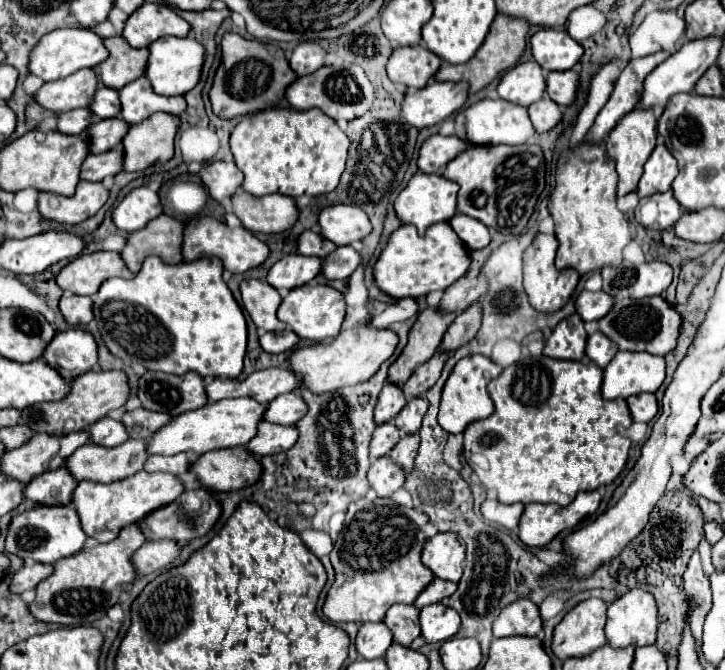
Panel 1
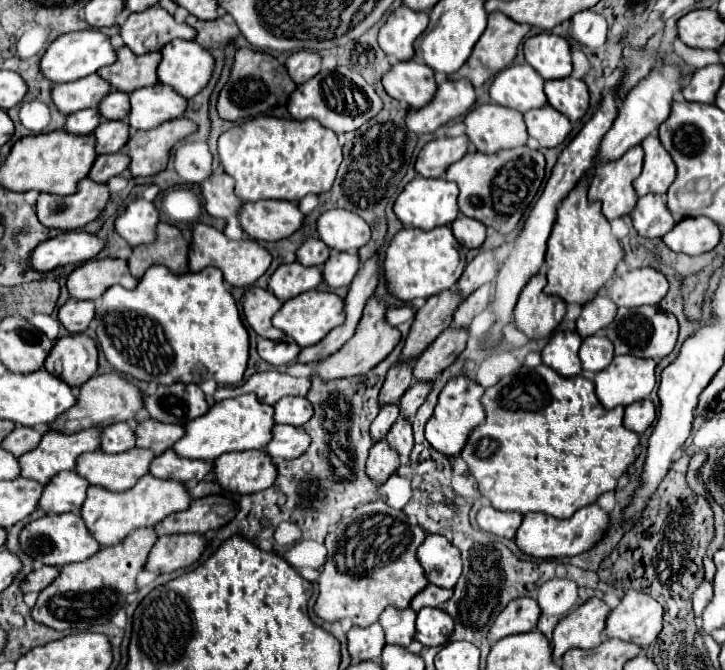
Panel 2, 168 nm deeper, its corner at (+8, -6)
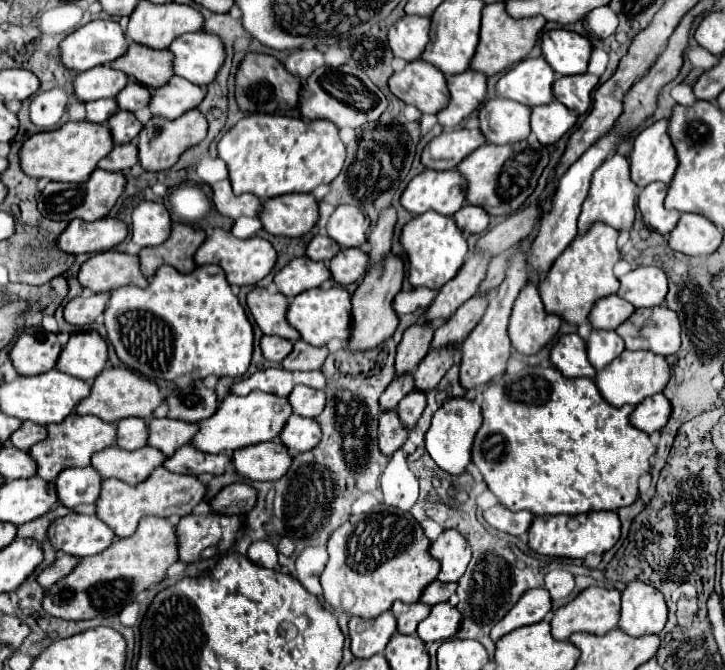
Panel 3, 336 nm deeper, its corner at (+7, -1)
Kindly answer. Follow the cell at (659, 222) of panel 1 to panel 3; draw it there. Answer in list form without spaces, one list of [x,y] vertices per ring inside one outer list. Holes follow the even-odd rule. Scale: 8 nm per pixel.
[[[651,183],[639,193],[639,211],[643,213],[643,223],[645,227],[667,235],[679,221],[677,211],[669,211],[663,207],[663,199],[667,195],[667,185],[665,183]]]

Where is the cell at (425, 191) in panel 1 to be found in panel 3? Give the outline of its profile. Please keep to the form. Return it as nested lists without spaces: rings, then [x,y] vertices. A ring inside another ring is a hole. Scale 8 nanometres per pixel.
[[[425,169],[405,187],[401,205],[411,215],[437,211],[441,215],[455,215],[465,203],[465,179],[453,171]]]

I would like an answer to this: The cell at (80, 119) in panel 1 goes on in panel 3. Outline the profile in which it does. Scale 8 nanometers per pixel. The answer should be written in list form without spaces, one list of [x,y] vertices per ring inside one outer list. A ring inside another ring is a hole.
[[[115,99],[105,101],[89,101],[87,103],[87,121],[91,123],[107,123],[107,119],[117,113]]]

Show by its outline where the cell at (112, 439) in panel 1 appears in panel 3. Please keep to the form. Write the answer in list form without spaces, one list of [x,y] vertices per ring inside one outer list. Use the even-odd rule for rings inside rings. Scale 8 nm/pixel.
[[[139,417],[117,421],[117,447],[133,451],[147,445],[147,423]]]

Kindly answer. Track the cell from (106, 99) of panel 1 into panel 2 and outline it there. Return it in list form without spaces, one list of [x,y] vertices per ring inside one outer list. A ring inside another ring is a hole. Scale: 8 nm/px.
[[[112,90],[102,102],[100,102],[100,114],[108,120],[126,120],[128,118],[128,94]]]

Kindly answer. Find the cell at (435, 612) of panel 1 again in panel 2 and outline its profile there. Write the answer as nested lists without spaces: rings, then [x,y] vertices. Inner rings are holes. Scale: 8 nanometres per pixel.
[[[422,608],[416,622],[416,640],[424,646],[444,646],[454,632],[454,620],[440,608]]]

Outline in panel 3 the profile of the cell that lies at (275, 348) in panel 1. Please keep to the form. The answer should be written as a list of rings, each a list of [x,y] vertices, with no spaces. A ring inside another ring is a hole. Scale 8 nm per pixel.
[[[263,335],[261,339],[261,351],[265,359],[281,363],[293,349],[293,343],[289,339],[281,339],[277,335]]]

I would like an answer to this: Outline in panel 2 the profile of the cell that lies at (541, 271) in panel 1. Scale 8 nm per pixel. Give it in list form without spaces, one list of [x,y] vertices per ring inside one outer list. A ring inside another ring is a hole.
[[[540,270],[526,286],[524,290],[520,292],[520,298],[518,298],[518,304],[514,308],[514,326],[524,332],[530,340],[540,340],[540,338],[546,338],[550,336],[556,326],[562,322],[564,314],[566,314],[566,304],[556,298],[556,296],[546,296],[542,290],[546,286],[546,270]]]

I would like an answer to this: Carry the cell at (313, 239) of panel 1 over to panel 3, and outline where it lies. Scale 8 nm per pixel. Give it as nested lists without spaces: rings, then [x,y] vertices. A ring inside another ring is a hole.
[[[315,235],[309,245],[307,245],[307,251],[305,255],[313,261],[323,261],[323,263],[329,263],[329,259],[333,259],[339,251],[339,245],[327,237],[327,235]]]

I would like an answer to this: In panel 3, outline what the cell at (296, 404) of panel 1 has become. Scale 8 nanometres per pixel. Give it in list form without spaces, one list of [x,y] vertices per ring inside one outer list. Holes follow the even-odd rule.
[[[297,385],[287,397],[295,415],[301,417],[317,417],[325,407],[325,393],[317,389],[309,389],[305,385]]]

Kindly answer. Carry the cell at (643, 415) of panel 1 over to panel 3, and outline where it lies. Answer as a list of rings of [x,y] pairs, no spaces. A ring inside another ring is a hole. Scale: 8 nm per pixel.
[[[657,393],[653,397],[647,397],[633,409],[631,423],[645,433],[653,433],[665,425],[665,421],[669,419],[669,413],[671,413],[669,401],[665,399],[663,393]]]

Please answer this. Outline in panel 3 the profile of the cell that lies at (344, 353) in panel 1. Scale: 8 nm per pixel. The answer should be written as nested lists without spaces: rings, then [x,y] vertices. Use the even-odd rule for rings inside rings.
[[[387,255],[385,261],[381,261],[381,265],[375,265],[367,271],[365,279],[359,283],[357,291],[353,293],[353,329],[351,329],[351,337],[349,337],[345,349],[349,349],[351,353],[371,351],[377,345],[381,345],[383,341],[387,341],[389,337],[393,337],[393,333],[399,325],[399,319],[397,319],[395,311],[391,309],[391,303],[393,303],[395,295],[401,291],[403,277],[405,277],[403,261],[393,255]]]

